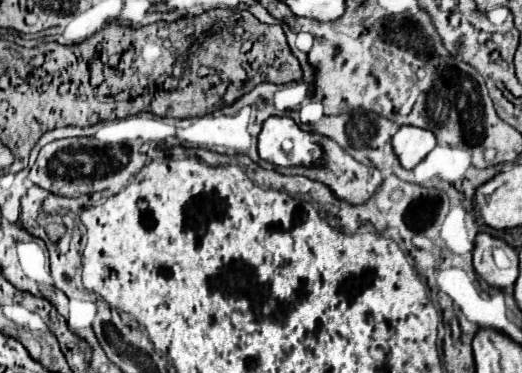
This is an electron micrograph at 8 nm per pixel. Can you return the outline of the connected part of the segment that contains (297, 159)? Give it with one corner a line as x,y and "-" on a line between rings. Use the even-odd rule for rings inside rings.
268,117
262,125
262,133
258,135
258,153
264,161
280,167
322,167
324,165
324,149
316,141
316,135
300,129
290,117

